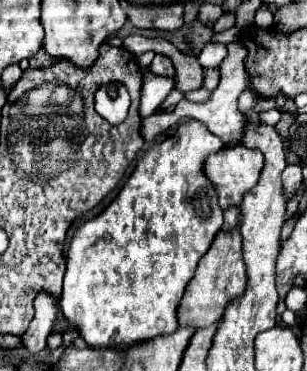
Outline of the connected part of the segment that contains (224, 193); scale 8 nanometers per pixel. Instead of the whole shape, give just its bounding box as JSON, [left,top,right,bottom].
[204,145,264,211]

